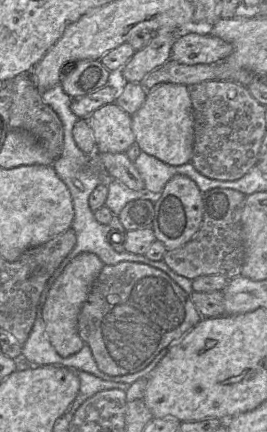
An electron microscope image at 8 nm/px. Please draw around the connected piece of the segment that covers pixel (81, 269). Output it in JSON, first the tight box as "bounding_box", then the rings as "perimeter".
{"bounding_box":[42,252,105,358],"perimeter":[[[83,252],[65,267],[49,290],[42,316],[47,337],[56,352],[63,358],[78,353],[85,344],[78,332],[78,318],[91,286],[104,266],[105,264],[97,255]]]}

